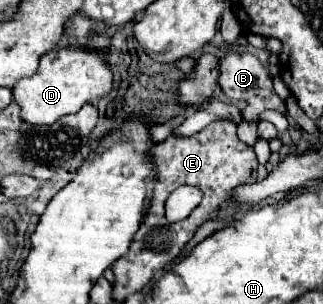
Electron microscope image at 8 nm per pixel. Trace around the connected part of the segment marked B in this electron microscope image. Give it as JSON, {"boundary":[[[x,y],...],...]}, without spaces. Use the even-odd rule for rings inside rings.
{"boundary":[[[229,51],[223,55],[221,59],[221,75],[219,75],[219,85],[223,89],[223,93],[231,99],[231,101],[239,101],[243,99],[247,103],[247,107],[243,109],[243,117],[255,121],[257,115],[265,109],[277,109],[279,113],[285,113],[285,103],[277,97],[277,93],[273,91],[273,81],[267,73],[267,69],[259,63],[259,59],[253,53],[235,53]]]}

